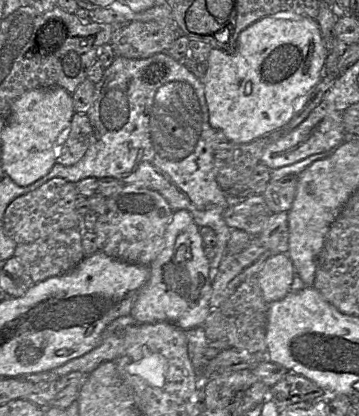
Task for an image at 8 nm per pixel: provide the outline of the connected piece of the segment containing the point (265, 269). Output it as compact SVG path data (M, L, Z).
M277 254L267 259L256 275L265 302L270 304L283 299L291 291L295 275L287 254Z

